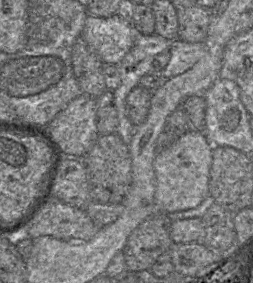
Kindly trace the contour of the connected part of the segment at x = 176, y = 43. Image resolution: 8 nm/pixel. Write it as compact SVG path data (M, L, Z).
M177 38L171 42L170 60L160 73L165 79L189 70L205 54L204 42L188 43Z

